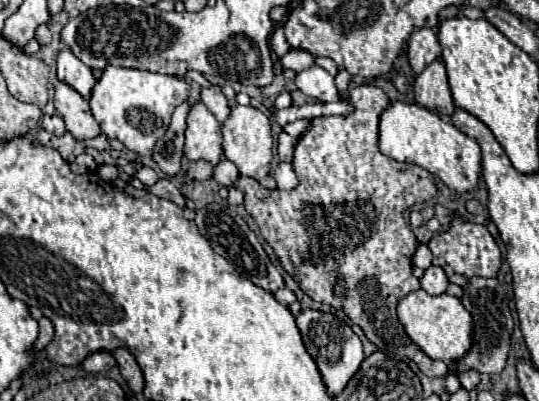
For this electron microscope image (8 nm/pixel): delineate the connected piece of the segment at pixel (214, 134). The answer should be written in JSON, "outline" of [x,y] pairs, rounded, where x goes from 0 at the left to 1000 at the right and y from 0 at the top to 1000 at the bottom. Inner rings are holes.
{"outline":[[[375,254],[360,259],[360,279],[353,279],[349,319],[345,319],[345,359],[341,389],[349,399],[382,399],[401,414],[416,394],[412,374],[412,314]]]}

